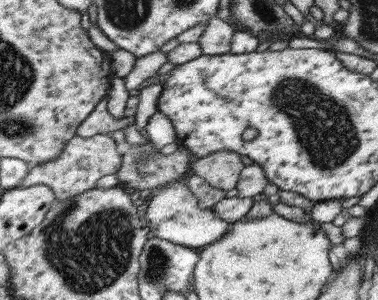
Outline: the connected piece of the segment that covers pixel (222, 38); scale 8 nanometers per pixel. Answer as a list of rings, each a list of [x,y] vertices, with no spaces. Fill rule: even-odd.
[[[214,16],[207,23],[205,32],[198,38],[198,45],[204,55],[222,55],[231,53],[232,36],[236,33],[229,22]]]

